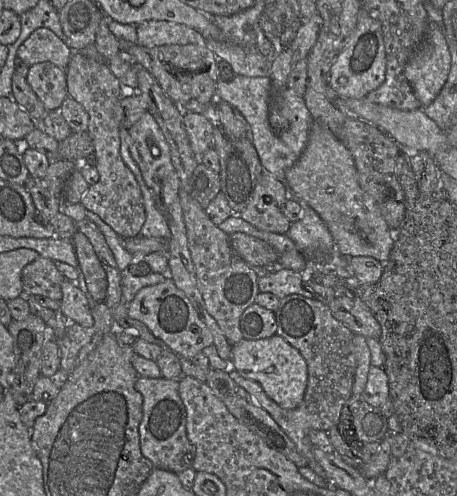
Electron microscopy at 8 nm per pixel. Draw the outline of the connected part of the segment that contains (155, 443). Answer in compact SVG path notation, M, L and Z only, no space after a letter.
M139 376L134 385L142 396L142 420L139 425L140 449L154 468L180 473L192 468L195 448L186 433L186 411L179 395L177 379Z

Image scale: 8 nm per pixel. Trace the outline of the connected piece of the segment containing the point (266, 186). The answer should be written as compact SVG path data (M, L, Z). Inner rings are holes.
M263 172L240 217L259 230L287 234L292 224L283 214L287 200L284 185L272 174Z

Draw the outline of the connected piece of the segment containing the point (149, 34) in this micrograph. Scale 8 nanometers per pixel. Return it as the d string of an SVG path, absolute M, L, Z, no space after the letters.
M154 20L136 27L139 46L153 48L163 45L195 44L206 46L206 39L192 28L169 21Z

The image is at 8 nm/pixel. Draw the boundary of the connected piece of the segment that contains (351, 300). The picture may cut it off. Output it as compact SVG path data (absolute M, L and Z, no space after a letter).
M337 295L328 305L333 316L354 334L379 339L381 326L360 298L355 295Z

